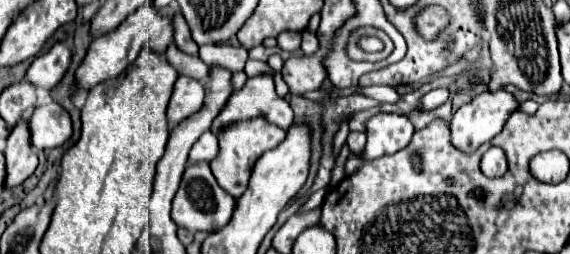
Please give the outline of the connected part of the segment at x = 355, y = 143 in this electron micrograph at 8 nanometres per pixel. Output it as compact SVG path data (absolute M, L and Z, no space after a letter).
M351 131L350 134L348 134L348 138L346 138L346 144L348 144L351 153L362 153L366 144L366 139L366 133Z

